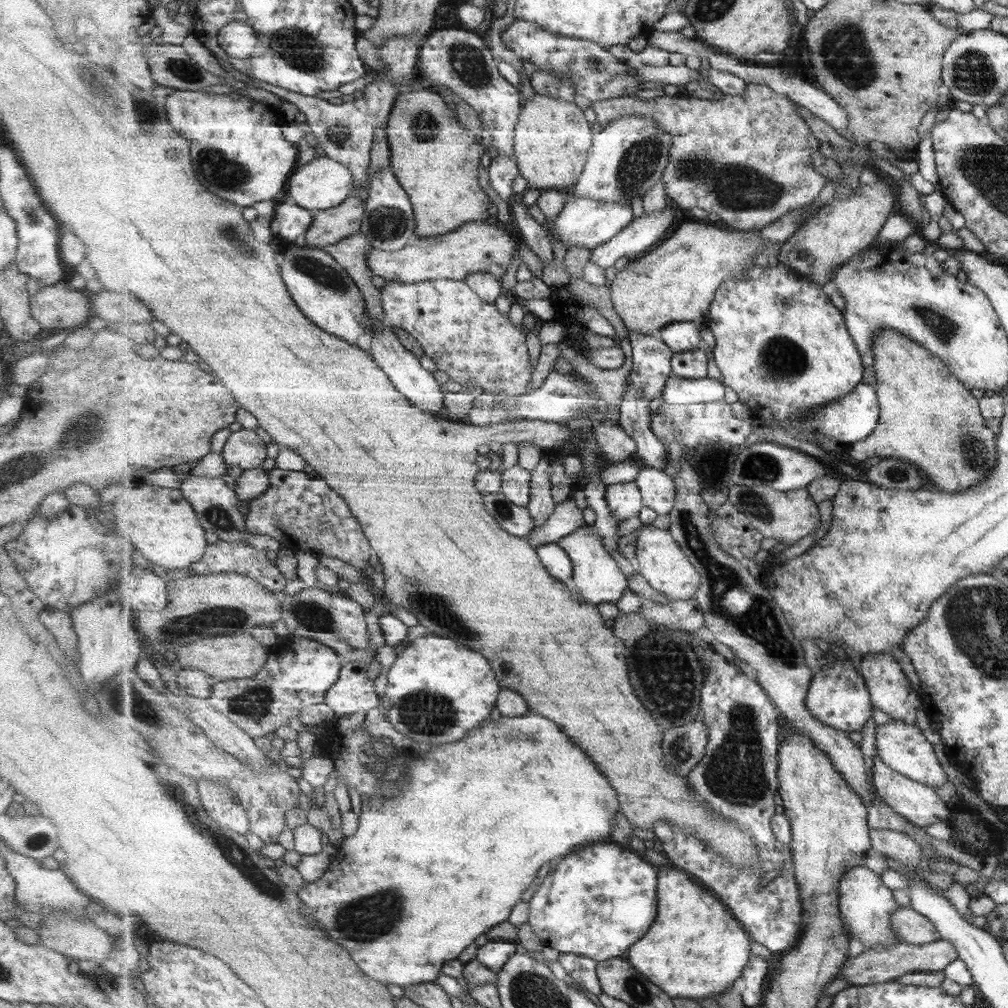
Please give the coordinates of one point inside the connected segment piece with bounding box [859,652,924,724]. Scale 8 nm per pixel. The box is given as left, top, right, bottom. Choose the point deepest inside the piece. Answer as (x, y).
(891, 692)

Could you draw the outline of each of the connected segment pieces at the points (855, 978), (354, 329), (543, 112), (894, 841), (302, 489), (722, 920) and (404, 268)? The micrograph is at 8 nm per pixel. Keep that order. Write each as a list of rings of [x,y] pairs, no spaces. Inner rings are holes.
[[[942,939],[923,945],[897,943],[887,946],[881,951],[869,949],[860,955],[850,957],[838,977],[845,976],[845,979],[850,981],[849,986],[884,983],[896,980],[899,975],[913,974],[913,972],[944,971],[951,962],[957,959],[959,959],[957,948],[949,940]]]
[[[287,248],[283,254],[285,259],[280,265],[283,278],[303,314],[327,333],[351,345],[357,344],[365,332],[364,294],[347,269],[321,248]]]
[[[534,91],[534,98],[522,107],[513,154],[530,188],[569,191],[577,185],[594,148],[592,127],[577,104]]]
[[[871,829],[870,838],[872,849],[899,861],[907,867],[921,866],[923,849],[905,832],[897,834],[891,830]]]
[[[275,466],[268,472],[270,487],[265,494],[261,494],[253,500],[248,500],[247,526],[248,532],[253,534],[267,534],[276,539],[281,546],[294,552],[297,551],[312,553],[316,556],[329,556],[340,558],[352,564],[355,568],[363,570],[369,565],[369,558],[373,556],[375,549],[367,536],[363,534],[363,528],[358,518],[353,514],[348,502],[343,495],[339,494],[326,480],[319,476],[312,477],[305,472],[293,472],[293,470],[281,470]]]
[[[670,864],[660,869],[659,918],[643,940],[631,946],[628,961],[673,998],[701,1000],[719,996],[743,976],[753,956],[752,936],[721,899],[699,886],[686,871]]]
[[[492,220],[477,221],[438,237],[415,235],[401,250],[388,251],[373,247],[369,251],[367,264],[374,274],[393,282],[418,283],[439,279],[465,281],[474,272],[486,272],[500,280],[507,272],[511,258],[517,256],[516,250],[517,240],[509,227]]]

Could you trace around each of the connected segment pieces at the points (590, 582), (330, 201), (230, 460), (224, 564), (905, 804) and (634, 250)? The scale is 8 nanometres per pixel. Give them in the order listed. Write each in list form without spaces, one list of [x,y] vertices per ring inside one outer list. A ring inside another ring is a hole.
[[[585,524],[573,534],[564,536],[556,543],[561,548],[564,548],[571,557],[574,564],[572,585],[576,591],[579,591],[586,598],[586,602],[598,606],[605,602],[616,603],[623,598],[623,594],[627,592],[629,580],[623,574],[623,570],[617,566],[615,558],[605,548],[607,539],[602,534],[599,534],[599,529],[595,524]]]
[[[316,155],[312,161],[298,166],[288,180],[285,194],[290,195],[299,206],[307,210],[334,209],[342,205],[355,188],[354,174],[342,162],[327,155]]]
[[[241,429],[229,435],[222,456],[232,468],[255,470],[262,468],[263,460],[267,458],[267,444],[257,432]]]
[[[218,539],[215,543],[207,545],[206,553],[202,556],[202,560],[194,562],[190,566],[190,570],[195,575],[205,576],[208,574],[215,573],[237,573],[254,578],[259,584],[262,584],[267,590],[275,592],[279,595],[285,590],[285,586],[289,584],[289,579],[285,578],[285,574],[277,568],[277,565],[273,563],[271,558],[267,558],[267,551],[255,550],[253,546],[247,543],[236,542],[225,542],[224,540]]]
[[[874,754],[874,786],[878,794],[885,800],[895,812],[901,814],[913,825],[925,829],[935,822],[947,820],[951,817],[952,806],[944,802],[936,788],[927,783],[917,782],[899,771],[893,770],[881,757],[880,754]]]
[[[671,204],[665,210],[643,215],[628,227],[625,227],[615,238],[605,245],[592,249],[590,260],[607,270],[611,268],[619,258],[627,256],[633,259],[637,254],[651,252],[661,240],[669,234],[671,226],[675,224],[675,206]]]

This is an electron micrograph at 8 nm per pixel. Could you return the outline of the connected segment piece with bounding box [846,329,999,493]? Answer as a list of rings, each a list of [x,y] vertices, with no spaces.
[[[883,329],[875,338],[875,371],[877,375],[880,421],[875,432],[865,441],[847,447],[846,456],[856,460],[880,457],[911,460],[934,484],[948,493],[961,492],[974,487],[995,470],[999,462],[998,434],[987,426],[982,415],[980,399],[957,378],[947,364],[931,350],[893,329]]]

